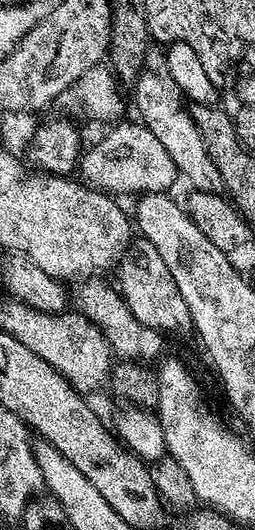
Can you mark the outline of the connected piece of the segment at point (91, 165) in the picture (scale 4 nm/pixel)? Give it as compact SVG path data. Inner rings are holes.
M132 121L116 124L96 145L81 154L79 178L85 184L110 195L171 192L172 185L180 177L176 164L148 128L138 121Z

